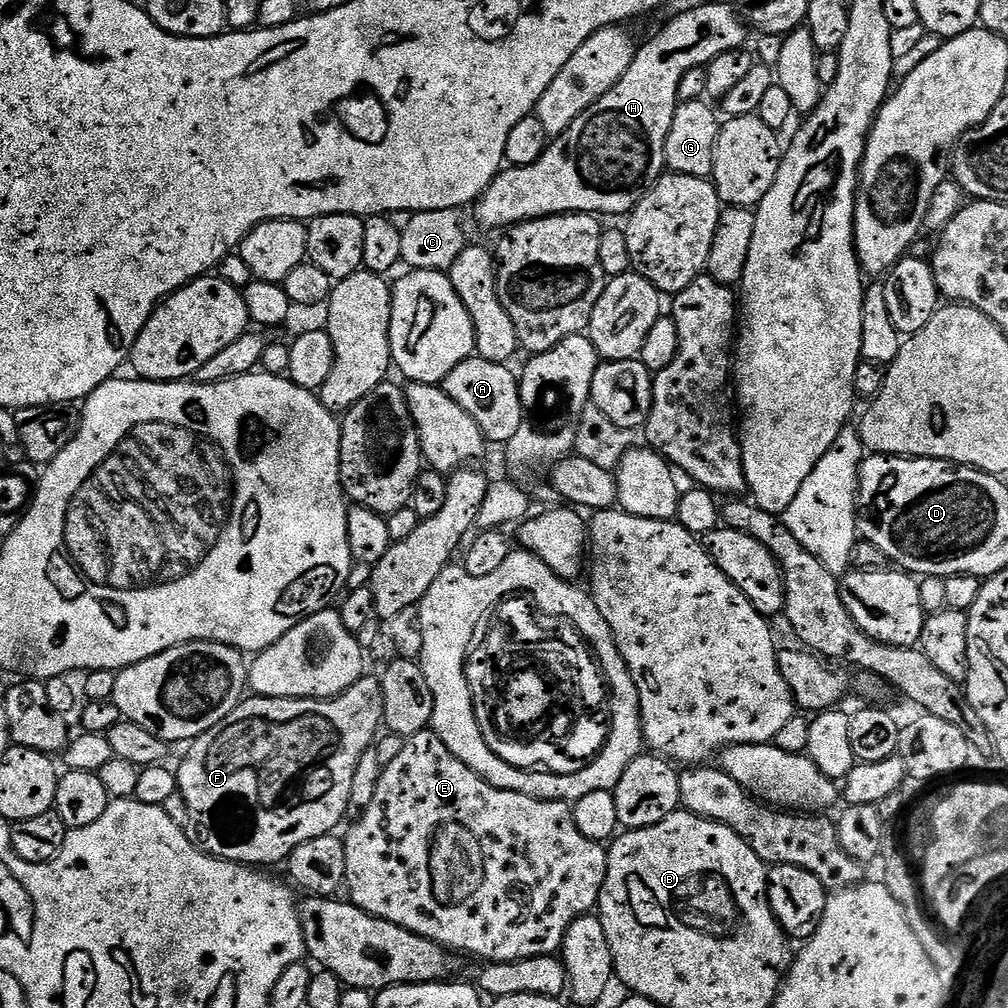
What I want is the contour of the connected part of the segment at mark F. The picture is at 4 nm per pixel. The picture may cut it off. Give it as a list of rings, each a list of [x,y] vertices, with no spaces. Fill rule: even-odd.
[[[365,674],[361,676],[360,680],[354,686],[350,686],[342,693],[341,696],[333,696],[331,700],[309,700],[307,698],[297,698],[294,696],[258,696],[255,694],[249,695],[247,698],[240,701],[239,706],[224,719],[221,728],[211,728],[206,730],[197,740],[191,741],[187,745],[188,753],[184,756],[184,761],[181,762],[180,768],[176,772],[176,783],[178,791],[182,794],[182,798],[186,798],[186,806],[190,810],[190,818],[192,823],[190,825],[190,835],[197,848],[202,852],[207,852],[210,856],[215,856],[217,860],[230,860],[234,864],[241,866],[264,866],[260,864],[276,864],[287,861],[288,856],[295,848],[302,846],[302,842],[310,842],[310,838],[322,838],[323,836],[335,833],[336,827],[340,824],[340,819],[343,816],[349,815],[348,803],[350,802],[350,786],[354,783],[354,770],[358,770],[358,758],[362,758],[362,754],[366,754],[368,748],[373,747],[378,739],[378,733],[381,731],[384,723],[384,699],[382,698],[382,686],[379,679],[374,675]]]

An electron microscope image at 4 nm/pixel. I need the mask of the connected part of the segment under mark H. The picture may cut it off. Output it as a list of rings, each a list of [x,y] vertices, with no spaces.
[[[704,4],[701,8],[688,8],[681,16],[676,16],[657,36],[649,38],[645,44],[641,43],[636,50],[636,57],[630,62],[630,66],[626,70],[626,74],[622,74],[620,81],[612,87],[606,94],[602,94],[602,98],[598,98],[598,102],[594,102],[594,106],[590,106],[582,114],[578,114],[578,118],[574,118],[574,122],[570,122],[570,126],[560,136],[555,137],[549,143],[547,150],[542,154],[542,158],[538,158],[538,162],[534,162],[525,168],[505,167],[497,176],[492,179],[490,186],[480,195],[479,200],[475,201],[476,220],[484,228],[500,228],[499,230],[507,230],[514,224],[523,224],[526,216],[524,211],[528,211],[533,217],[542,216],[558,216],[565,212],[587,212],[589,214],[599,214],[604,216],[620,216],[631,213],[638,201],[648,191],[650,185],[659,180],[665,171],[664,163],[664,143],[666,142],[666,134],[670,134],[670,122],[674,122],[674,114],[676,106],[680,100],[678,94],[678,86],[682,82],[682,78],[690,70],[695,68],[704,68],[714,58],[718,58],[718,54],[726,54],[726,50],[734,50],[735,48],[744,48],[746,42],[744,39],[750,35],[749,29],[743,20],[740,19],[737,9],[732,8],[728,4]]]

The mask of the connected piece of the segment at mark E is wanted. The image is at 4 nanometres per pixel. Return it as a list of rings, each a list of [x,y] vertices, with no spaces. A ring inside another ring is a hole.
[[[431,730],[419,732],[405,739],[404,745],[402,746],[402,754],[398,754],[398,758],[394,758],[394,762],[390,762],[384,766],[384,773],[378,782],[378,791],[374,794],[374,799],[370,801],[370,806],[366,806],[366,810],[359,813],[357,820],[360,821],[358,821],[348,833],[343,833],[342,836],[344,849],[346,850],[346,874],[344,875],[344,883],[346,885],[346,892],[349,892],[347,895],[350,897],[351,903],[358,905],[362,911],[370,913],[371,916],[377,916],[386,922],[394,922],[398,926],[402,926],[422,938],[433,940],[435,944],[443,944],[445,948],[457,954],[469,952],[472,956],[481,956],[481,961],[484,962],[510,962],[511,960],[525,960],[526,958],[534,958],[535,956],[550,956],[559,953],[564,943],[566,930],[571,926],[573,920],[578,919],[579,916],[589,915],[600,903],[600,891],[604,885],[606,870],[608,869],[608,848],[605,847],[601,841],[591,840],[581,834],[578,826],[574,822],[574,814],[572,813],[571,807],[563,800],[536,800],[534,797],[527,796],[526,794],[518,794],[510,790],[492,787],[492,785],[487,784],[478,773],[470,770],[470,766],[466,766],[460,761],[457,756],[445,746],[442,738],[438,738],[438,734]]]

